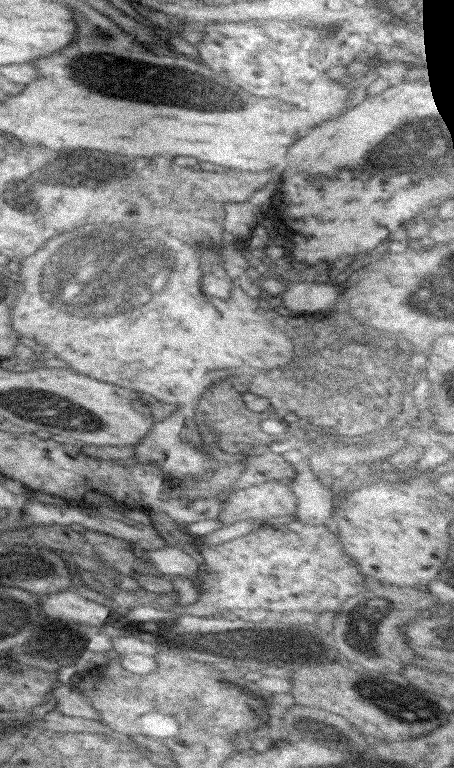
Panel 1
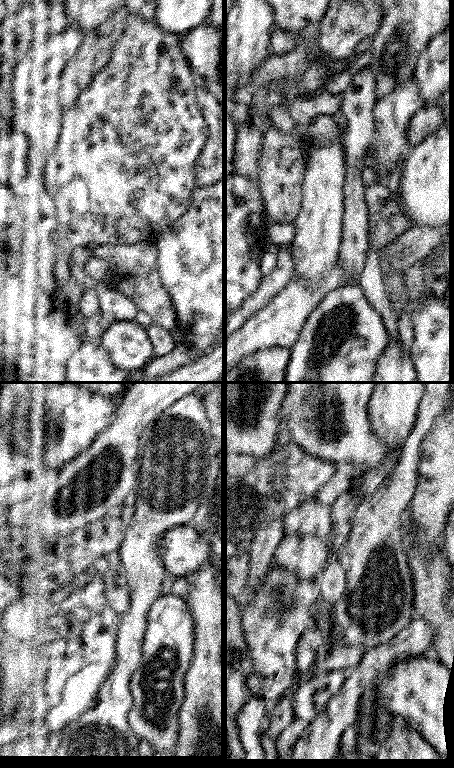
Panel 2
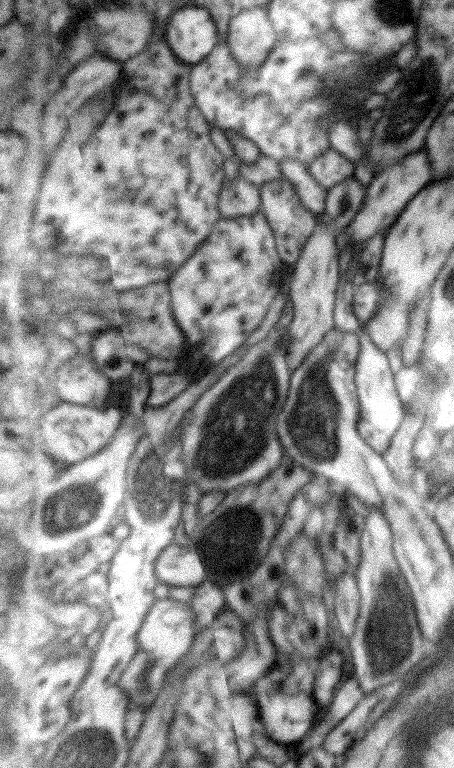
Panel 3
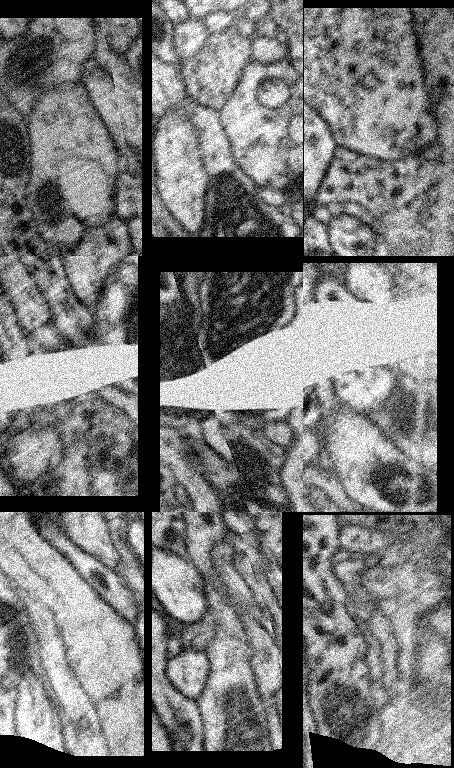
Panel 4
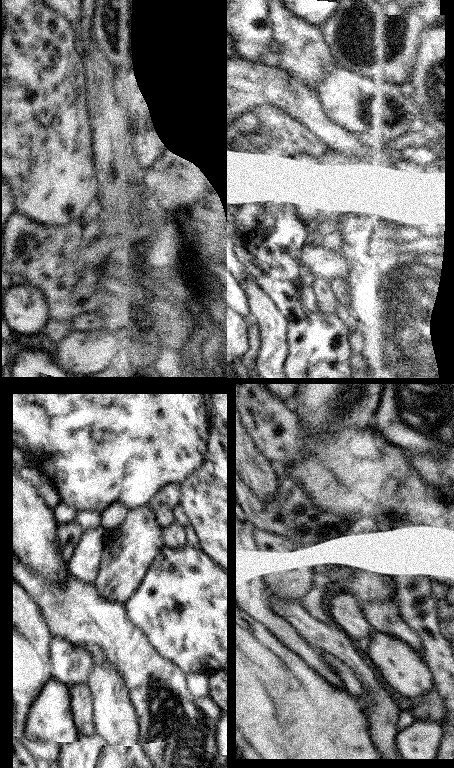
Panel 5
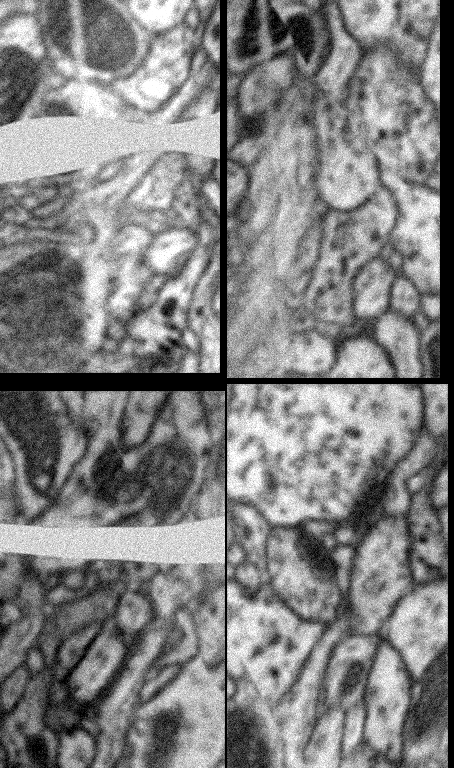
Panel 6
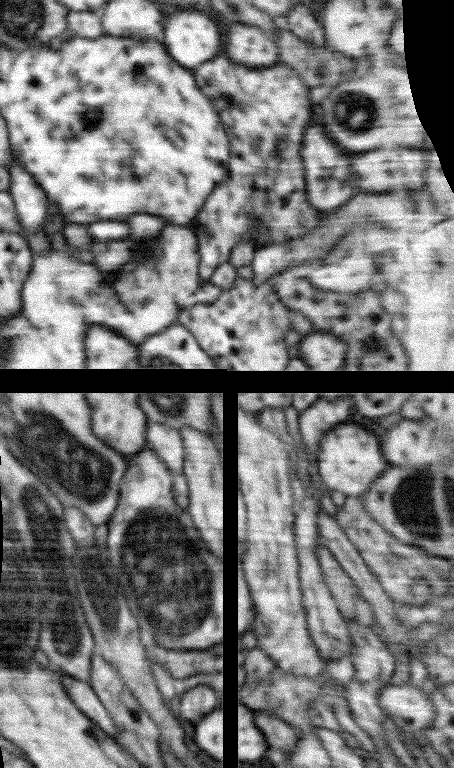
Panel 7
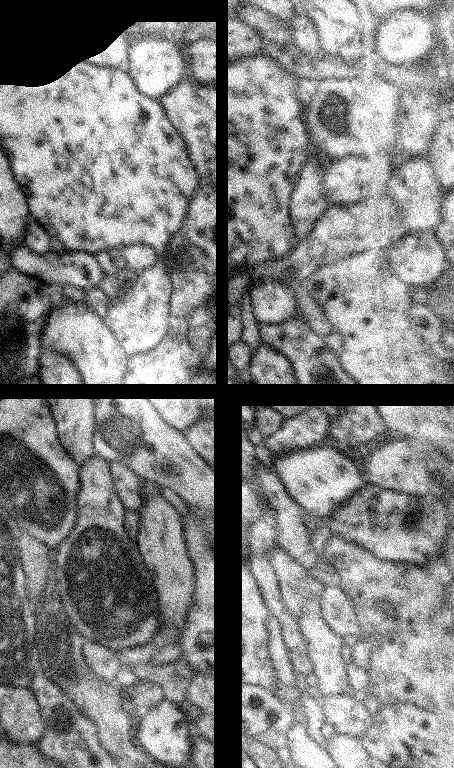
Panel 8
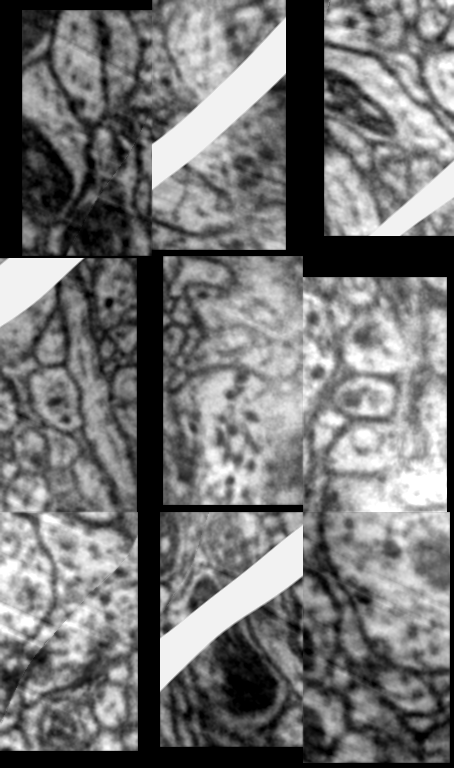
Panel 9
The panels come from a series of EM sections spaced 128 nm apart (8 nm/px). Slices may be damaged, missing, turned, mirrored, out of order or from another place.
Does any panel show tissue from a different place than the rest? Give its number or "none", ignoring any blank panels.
1

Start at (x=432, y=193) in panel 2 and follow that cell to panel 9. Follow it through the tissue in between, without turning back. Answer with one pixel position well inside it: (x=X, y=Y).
(x=32, y=140)

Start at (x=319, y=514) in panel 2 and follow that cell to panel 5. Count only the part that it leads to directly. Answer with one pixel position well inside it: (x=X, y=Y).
(x=370, y=584)

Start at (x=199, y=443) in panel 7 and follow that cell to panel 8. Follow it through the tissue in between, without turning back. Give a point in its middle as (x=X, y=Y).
(x=161, y=537)

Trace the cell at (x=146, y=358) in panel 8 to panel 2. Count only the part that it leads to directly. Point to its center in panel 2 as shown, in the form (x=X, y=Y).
(x=208, y=260)

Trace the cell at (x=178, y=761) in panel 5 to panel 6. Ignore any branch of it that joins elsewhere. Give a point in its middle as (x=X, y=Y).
(x=20, y=399)

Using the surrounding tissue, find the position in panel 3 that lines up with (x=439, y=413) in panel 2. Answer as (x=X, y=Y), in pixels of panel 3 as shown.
(x=432, y=417)

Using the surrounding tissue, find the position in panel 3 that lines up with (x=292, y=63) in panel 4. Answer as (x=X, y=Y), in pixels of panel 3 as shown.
(x=217, y=221)

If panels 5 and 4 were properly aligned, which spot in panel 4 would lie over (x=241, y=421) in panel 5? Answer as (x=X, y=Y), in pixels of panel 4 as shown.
(x=48, y=320)

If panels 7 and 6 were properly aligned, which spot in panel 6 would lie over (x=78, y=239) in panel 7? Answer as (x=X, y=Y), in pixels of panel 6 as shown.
(x=354, y=538)

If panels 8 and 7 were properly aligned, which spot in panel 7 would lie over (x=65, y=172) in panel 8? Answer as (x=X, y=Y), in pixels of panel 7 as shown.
(x=71, y=140)

